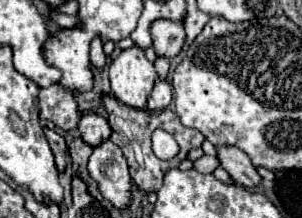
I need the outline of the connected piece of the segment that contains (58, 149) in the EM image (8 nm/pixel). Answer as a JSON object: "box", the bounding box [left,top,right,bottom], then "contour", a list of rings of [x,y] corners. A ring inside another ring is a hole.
{"box":[43,127,67,173],"contour":[[[43,127],[43,131],[45,131],[45,137],[47,137],[47,141],[49,141],[49,145],[51,145],[51,151],[53,151],[53,155],[55,155],[57,169],[59,169],[59,173],[63,173],[63,171],[65,171],[65,157],[67,157],[65,139],[63,139],[61,135],[57,135],[57,133],[55,133],[53,129],[49,129],[49,127]]]}

